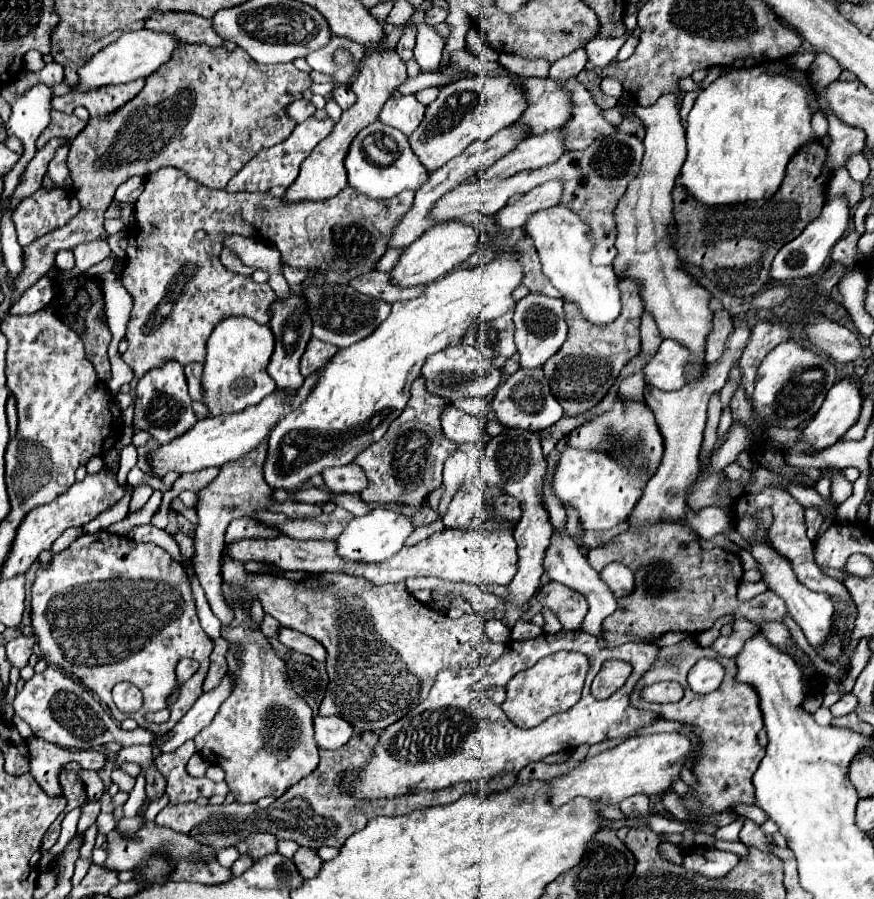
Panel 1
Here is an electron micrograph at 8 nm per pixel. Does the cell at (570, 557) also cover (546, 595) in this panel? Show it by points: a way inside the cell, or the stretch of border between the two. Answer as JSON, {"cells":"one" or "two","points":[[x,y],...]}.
{"cells":"two","points":[[552,581],[559,582],[559,584],[563,584],[563,586],[567,586],[567,588],[571,588],[575,592],[580,592],[588,604]]}

